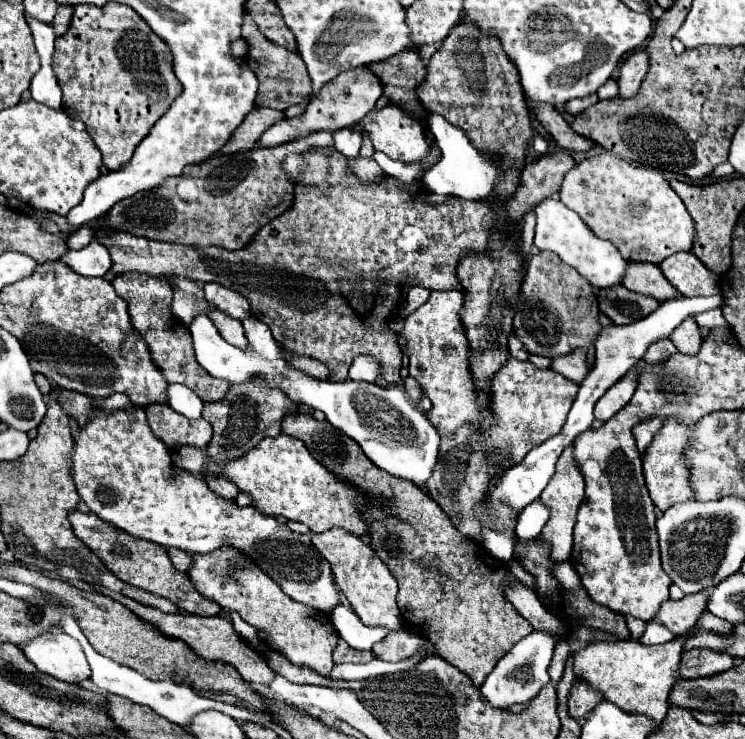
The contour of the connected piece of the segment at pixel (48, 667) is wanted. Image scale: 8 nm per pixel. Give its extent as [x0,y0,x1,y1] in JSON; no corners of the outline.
[20,631,90,683]

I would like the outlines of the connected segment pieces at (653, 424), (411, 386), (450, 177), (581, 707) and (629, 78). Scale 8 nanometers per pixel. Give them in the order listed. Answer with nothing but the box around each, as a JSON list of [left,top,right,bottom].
[[634,417,662,453],[402,377,424,403],[422,115,506,201],[568,681,598,719],[618,51,648,97]]

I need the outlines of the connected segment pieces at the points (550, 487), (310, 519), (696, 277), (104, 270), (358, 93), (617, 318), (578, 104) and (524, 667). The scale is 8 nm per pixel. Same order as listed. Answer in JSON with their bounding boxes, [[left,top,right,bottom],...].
[[538,447,584,563],[204,433,368,537],[660,253,720,297],[60,241,114,281],[256,67,382,149],[598,285,658,325],[566,93,598,115],[480,631,556,709]]

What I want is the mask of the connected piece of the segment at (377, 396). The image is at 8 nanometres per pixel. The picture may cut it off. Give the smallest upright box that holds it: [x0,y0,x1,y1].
[172,277,440,487]

